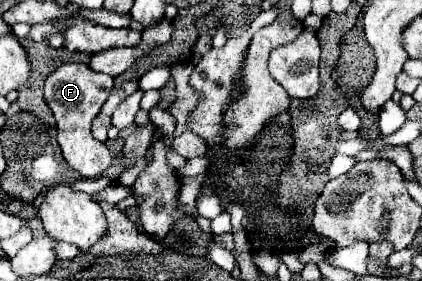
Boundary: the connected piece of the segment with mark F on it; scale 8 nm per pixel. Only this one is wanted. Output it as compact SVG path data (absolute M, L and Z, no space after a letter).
M64 63L52 75L48 75L44 83L44 99L56 117L56 131L58 131L56 139L64 153L64 159L72 169L76 169L88 179L100 177L104 169L110 167L112 159L121 159L125 168L134 165L136 160L134 153L128 156L122 153L110 153L110 149L102 141L92 137L92 121L106 103L108 93L112 93L112 87L114 87L114 79L110 75L96 73L82 63Z

